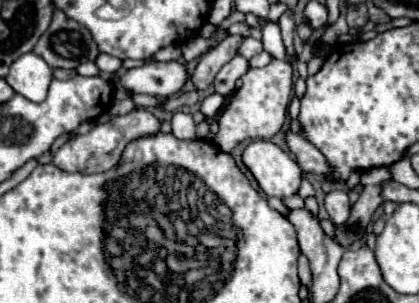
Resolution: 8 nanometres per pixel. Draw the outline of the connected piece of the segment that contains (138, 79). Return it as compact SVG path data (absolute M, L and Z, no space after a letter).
M82 62L76 69L82 76L97 76L113 80L126 90L132 90L134 94L150 94L158 98L168 98L176 94L188 80L186 64L182 62L150 62L140 68L132 68L123 76L118 76L116 72L104 74L99 71L94 62Z

